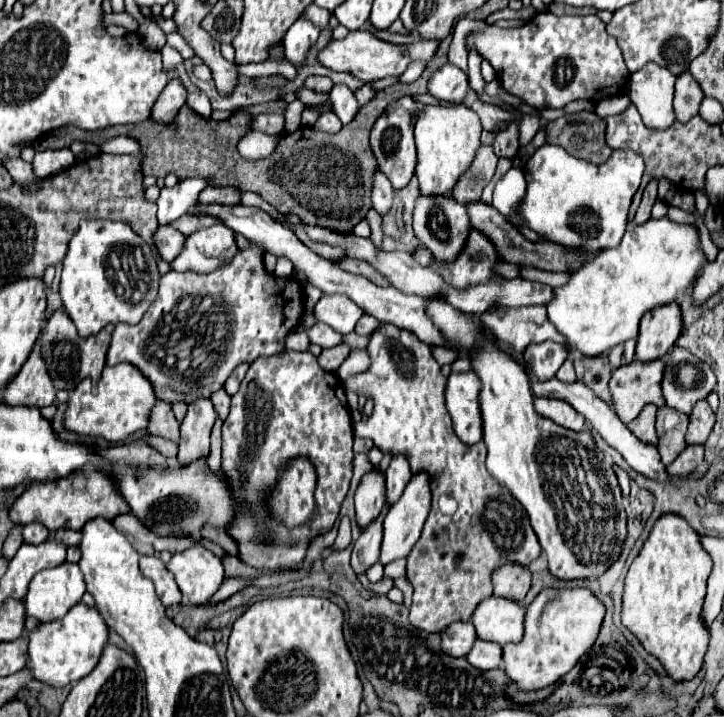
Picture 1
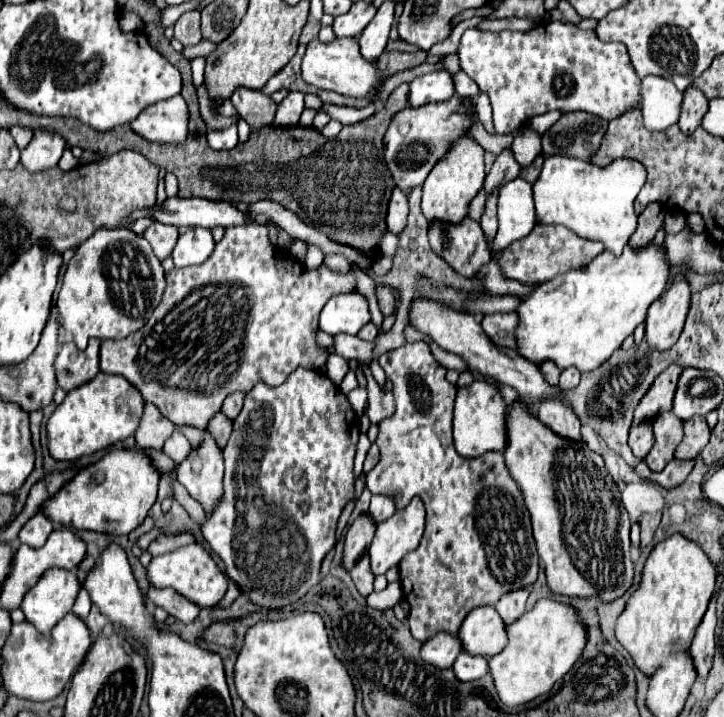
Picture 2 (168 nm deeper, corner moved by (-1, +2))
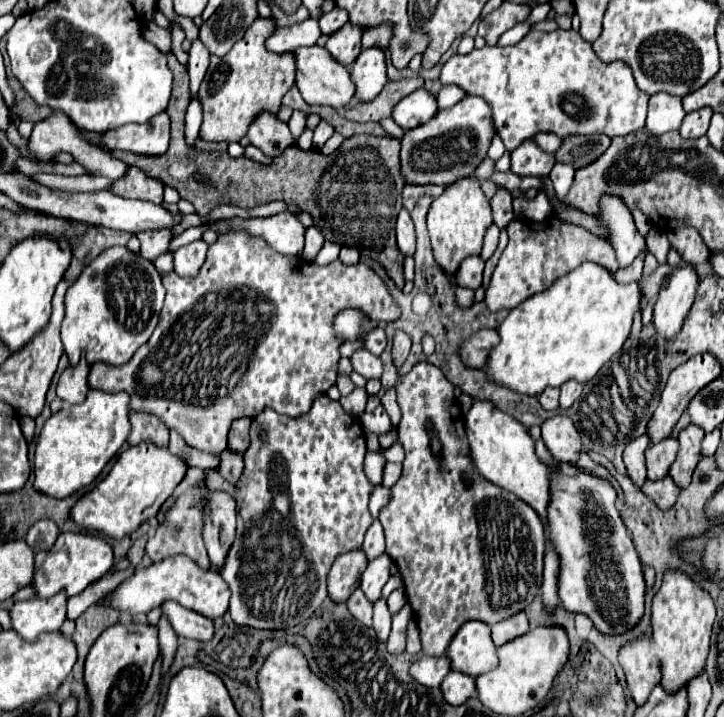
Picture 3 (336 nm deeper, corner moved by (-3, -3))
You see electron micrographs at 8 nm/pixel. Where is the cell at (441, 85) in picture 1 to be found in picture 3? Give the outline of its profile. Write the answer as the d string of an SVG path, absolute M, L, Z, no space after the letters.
M418 89L410 93L408 97L404 97L398 105L394 105L392 119L398 127L406 131L406 129L414 129L416 125L430 121L436 115L436 111L438 111L436 97L428 93L426 89Z

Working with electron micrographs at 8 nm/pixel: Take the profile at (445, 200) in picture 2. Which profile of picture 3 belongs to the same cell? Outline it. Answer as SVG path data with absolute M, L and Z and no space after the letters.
M468 177L456 181L454 185L448 185L446 191L432 201L428 211L428 231L430 231L432 251L440 269L448 273L452 285L456 285L456 271L460 267L460 261L464 261L464 257L480 255L486 229L490 225L492 225L492 209L476 177Z

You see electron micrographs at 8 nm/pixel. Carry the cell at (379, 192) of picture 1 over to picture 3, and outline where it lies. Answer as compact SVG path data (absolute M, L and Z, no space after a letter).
M406 209L400 211L398 223L396 223L396 239L402 255L414 255L416 251L416 233L410 219L410 213Z

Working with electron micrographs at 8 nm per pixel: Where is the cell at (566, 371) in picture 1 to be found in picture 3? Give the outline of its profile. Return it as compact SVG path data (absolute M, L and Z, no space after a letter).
M566 381L560 387L560 409L570 409L572 403L580 397L580 393L582 393L582 383Z

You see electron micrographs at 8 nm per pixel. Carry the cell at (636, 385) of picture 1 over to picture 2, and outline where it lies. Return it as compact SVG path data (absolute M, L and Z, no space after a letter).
M672 364L662 374L656 376L656 380L648 388L646 396L642 396L642 400L638 402L638 408L634 410L632 424L652 420L654 416L658 416L658 412L666 412L672 408L672 398L674 398L674 390L676 390L680 372L682 372L682 366Z

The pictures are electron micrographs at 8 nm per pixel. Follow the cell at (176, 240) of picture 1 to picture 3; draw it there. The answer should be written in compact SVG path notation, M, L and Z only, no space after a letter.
M156 229L156 231L142 231L136 235L142 243L142 251L140 255L144 259L156 259L158 255L166 253L168 249L168 243L172 239L172 231L170 229Z

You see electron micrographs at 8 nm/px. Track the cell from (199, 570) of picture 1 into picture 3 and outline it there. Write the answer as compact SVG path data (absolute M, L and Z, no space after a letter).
M174 555L150 565L148 569L136 569L132 577L124 579L112 593L104 595L100 605L112 607L118 611L130 611L130 615L146 615L150 609L160 607L164 601L176 601L190 611L216 619L228 611L230 589L226 581L220 577L220 573L200 569L186 555Z

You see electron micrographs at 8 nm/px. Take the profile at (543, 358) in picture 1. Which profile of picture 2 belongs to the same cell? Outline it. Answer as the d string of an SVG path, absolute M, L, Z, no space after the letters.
M546 360L546 364L540 364L540 372L544 374L544 378L550 382L550 384L558 384L558 376L560 376L560 368L554 364L554 362L550 362L550 360Z

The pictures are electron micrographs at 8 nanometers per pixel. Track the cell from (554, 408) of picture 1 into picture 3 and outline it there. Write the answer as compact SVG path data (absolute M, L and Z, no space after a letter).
M556 415L542 425L542 441L546 443L552 457L560 463L576 463L580 455L580 433L572 419L566 415Z

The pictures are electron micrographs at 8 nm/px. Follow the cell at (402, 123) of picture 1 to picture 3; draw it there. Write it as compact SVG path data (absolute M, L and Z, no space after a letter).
M466 95L454 107L438 111L428 123L406 131L400 153L402 175L410 185L452 185L458 179L466 179L486 159L494 135L496 127L492 125L488 103L480 97Z

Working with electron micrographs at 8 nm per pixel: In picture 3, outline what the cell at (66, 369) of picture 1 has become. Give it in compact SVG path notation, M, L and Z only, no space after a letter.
M80 361L76 367L68 367L60 375L56 395L70 405L84 401L86 393L90 391L88 389L88 371L90 371L90 367L88 367L86 361Z

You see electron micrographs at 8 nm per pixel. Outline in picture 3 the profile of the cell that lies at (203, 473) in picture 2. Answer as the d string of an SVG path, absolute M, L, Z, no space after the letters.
M212 493L206 507L204 543L212 567L218 571L224 567L228 549L236 535L236 503L228 493Z

